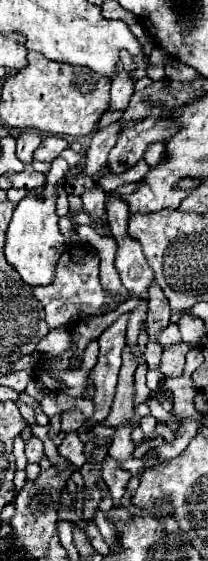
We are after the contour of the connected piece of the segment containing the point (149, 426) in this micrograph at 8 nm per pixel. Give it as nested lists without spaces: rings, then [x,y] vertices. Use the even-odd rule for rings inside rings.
[[[148,415],[148,417],[142,419],[140,429],[142,429],[144,435],[148,437],[148,443],[160,443],[160,437],[156,435],[156,419],[154,419],[152,415]]]

